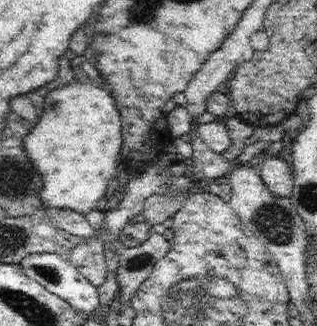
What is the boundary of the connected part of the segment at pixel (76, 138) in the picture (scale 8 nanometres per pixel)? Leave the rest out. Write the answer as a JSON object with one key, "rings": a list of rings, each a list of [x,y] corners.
{"rings":[[[72,83],[59,87],[41,101],[39,119],[24,136],[24,148],[36,172],[40,172],[43,189],[42,207],[88,213],[102,205],[101,200],[112,181],[122,145],[120,111],[104,87]]]}

